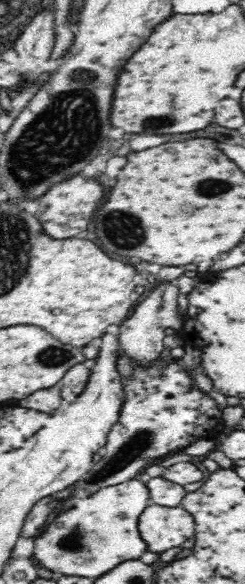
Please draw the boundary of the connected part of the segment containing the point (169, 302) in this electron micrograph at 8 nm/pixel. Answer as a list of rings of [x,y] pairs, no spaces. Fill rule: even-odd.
[[[174,281],[160,282],[145,300],[136,308],[132,317],[126,318],[120,326],[116,328],[120,349],[124,351],[130,359],[136,359],[138,363],[149,365],[153,363],[162,350],[162,342],[168,328],[177,332],[187,331],[186,314],[180,311],[178,306],[179,288]]]

